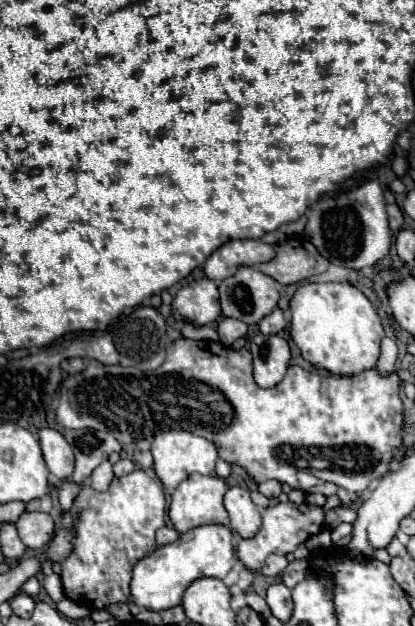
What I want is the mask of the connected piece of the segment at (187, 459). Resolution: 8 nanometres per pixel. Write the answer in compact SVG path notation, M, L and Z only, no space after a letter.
M166 430L166 432L160 432L160 434L154 436L152 456L154 456L154 470L156 470L158 478L162 480L164 488L174 490L184 478L188 478L194 472L198 472L202 476L214 474L214 466L216 466L216 460L218 460L218 450L212 442L208 442L206 438L200 438L192 432Z

